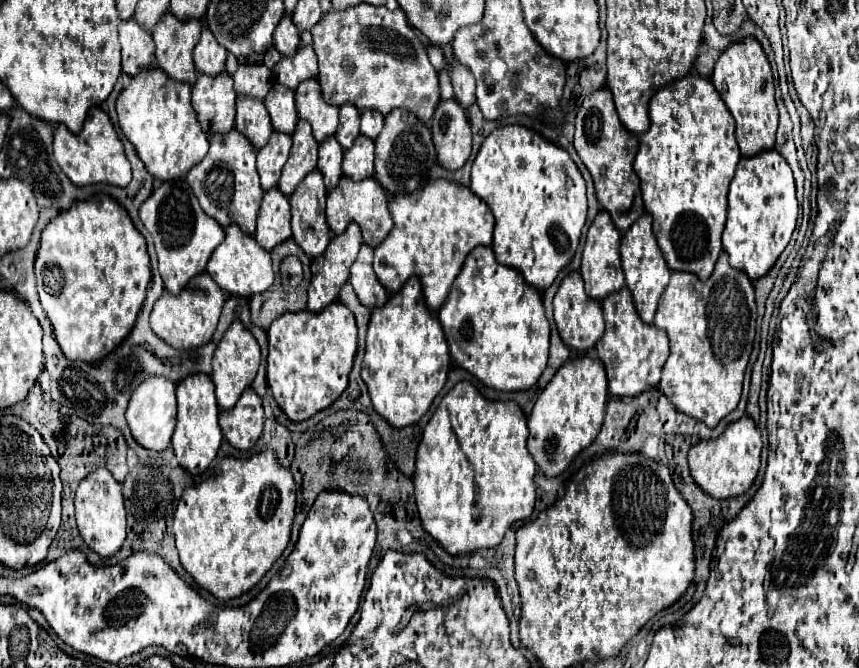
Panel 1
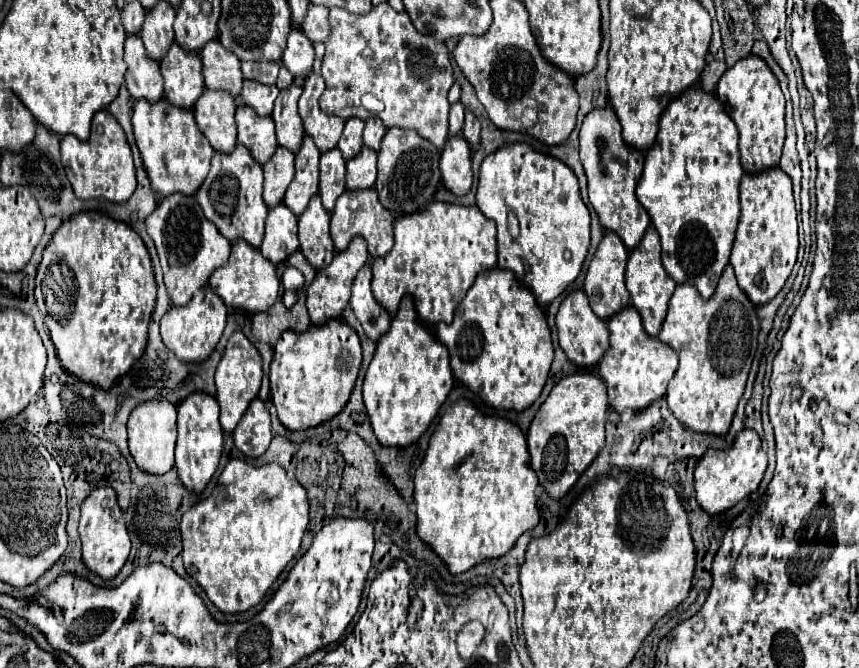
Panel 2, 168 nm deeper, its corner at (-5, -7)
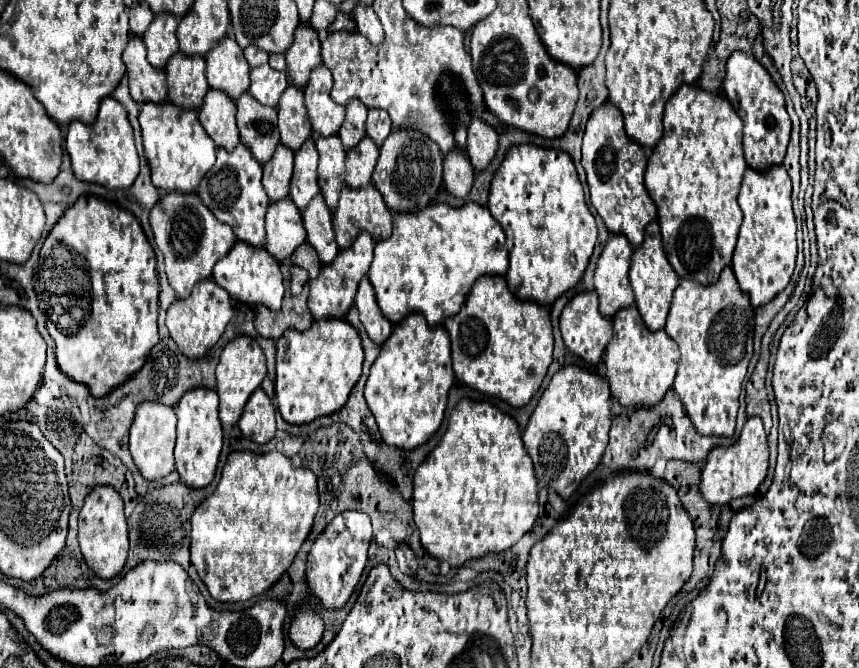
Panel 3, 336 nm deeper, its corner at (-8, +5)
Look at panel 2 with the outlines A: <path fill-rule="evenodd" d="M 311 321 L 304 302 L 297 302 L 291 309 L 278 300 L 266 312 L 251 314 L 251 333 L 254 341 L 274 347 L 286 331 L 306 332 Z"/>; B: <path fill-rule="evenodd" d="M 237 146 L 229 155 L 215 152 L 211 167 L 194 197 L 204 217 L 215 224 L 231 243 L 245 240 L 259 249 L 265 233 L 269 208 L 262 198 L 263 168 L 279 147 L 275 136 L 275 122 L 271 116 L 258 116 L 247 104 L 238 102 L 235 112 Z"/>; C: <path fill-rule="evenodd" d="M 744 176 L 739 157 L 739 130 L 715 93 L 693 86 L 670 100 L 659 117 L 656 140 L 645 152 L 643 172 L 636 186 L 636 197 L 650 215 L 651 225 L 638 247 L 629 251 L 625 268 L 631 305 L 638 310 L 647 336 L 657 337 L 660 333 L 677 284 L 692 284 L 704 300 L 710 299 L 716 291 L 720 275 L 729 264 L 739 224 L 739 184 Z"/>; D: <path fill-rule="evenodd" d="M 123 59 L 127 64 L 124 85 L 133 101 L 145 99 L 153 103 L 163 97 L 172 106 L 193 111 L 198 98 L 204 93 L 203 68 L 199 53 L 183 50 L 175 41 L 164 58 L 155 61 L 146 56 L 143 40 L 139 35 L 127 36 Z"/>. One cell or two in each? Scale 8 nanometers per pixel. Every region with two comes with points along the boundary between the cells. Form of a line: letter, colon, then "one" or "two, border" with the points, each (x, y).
A: one
B: two, border (237, 144), (241, 144), (253, 159), (261, 165)
C: two, border (650, 225), (659, 235), (662, 267), (677, 283)
D: two, border (159, 61), (159, 71), (163, 83), (163, 97)

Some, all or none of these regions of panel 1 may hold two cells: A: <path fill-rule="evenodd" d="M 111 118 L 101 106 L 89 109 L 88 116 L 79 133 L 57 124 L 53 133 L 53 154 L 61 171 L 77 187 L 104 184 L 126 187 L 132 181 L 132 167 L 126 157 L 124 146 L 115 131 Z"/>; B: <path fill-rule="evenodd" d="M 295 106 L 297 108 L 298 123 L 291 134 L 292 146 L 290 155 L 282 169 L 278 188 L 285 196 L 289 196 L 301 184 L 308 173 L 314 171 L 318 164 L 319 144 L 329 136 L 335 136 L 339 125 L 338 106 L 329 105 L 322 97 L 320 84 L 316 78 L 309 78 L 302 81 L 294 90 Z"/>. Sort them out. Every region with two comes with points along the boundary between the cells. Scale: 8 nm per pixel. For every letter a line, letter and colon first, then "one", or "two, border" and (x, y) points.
A: one
B: two, border (300, 118), (304, 118), (308, 122), (314, 138), (319, 143)

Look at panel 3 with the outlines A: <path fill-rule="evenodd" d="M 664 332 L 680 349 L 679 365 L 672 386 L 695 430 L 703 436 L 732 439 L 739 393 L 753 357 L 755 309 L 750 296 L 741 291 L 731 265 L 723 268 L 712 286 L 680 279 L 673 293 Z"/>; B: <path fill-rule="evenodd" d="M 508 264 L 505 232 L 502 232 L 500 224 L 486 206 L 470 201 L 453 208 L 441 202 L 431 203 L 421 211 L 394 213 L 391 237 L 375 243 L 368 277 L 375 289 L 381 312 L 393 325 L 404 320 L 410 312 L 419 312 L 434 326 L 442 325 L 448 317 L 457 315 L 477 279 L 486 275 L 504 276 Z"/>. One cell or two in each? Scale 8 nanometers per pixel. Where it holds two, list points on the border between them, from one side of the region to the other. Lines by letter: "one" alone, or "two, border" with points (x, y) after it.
A: one
B: one

